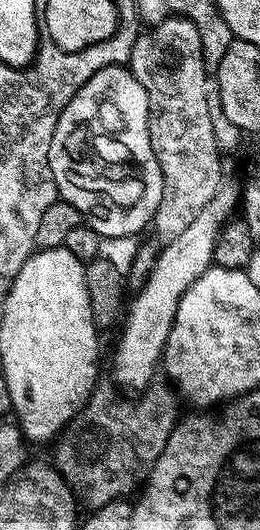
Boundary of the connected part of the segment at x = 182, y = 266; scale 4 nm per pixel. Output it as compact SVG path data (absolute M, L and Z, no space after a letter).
M228 186L220 187L219 191L215 193L215 197L213 197L213 199L211 199L209 202L205 202L205 210L201 210L201 214L197 214L197 218L193 218L193 222L190 224L190 226L188 226L188 228L185 230L181 230L181 234L177 234L177 238L173 238L172 240L166 241L164 248L167 249L165 249L164 252L160 254L160 256L157 256L154 259L150 274L147 275L146 280L142 281L140 288L143 289L140 290L139 297L137 297L136 300L132 302L132 304L130 301L129 307L126 309L125 319L122 321L121 324L121 329L123 328L123 333L120 334L119 345L117 345L115 348L115 380L117 383L120 384L121 387L128 388L128 390L131 392L141 391L142 388L145 387L146 384L154 378L155 368L157 372L157 365L160 363L161 357L163 355L163 346L169 336L169 330L171 329L173 318L175 317L175 314L177 312L179 300L185 294L185 290L189 290L189 286L193 286L193 282L197 282L197 278L201 278L201 274L205 274L207 272L207 269L212 267L215 258L215 243L217 242L217 238L219 237L219 232L221 229L223 229L224 224L226 224L228 220L232 219L234 212L231 211L233 211L234 208L236 211L237 208L236 189L234 192L233 189L227 187Z

